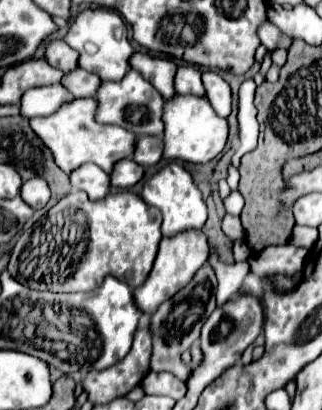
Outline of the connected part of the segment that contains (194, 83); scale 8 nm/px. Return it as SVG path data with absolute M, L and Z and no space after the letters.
M179 65L173 79L175 93L179 95L203 95L201 71L195 65Z

